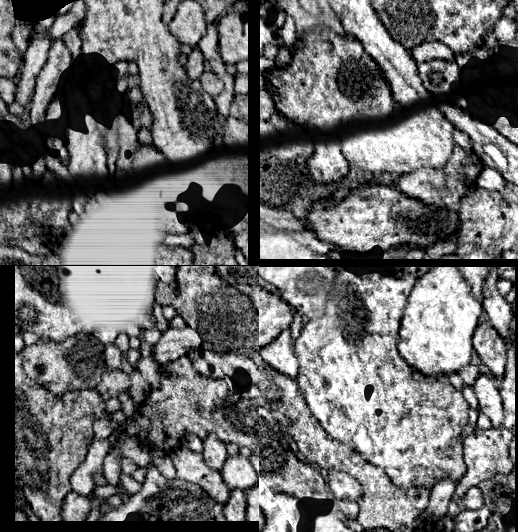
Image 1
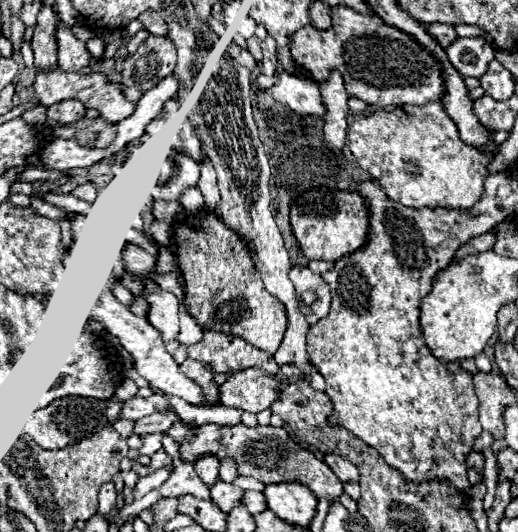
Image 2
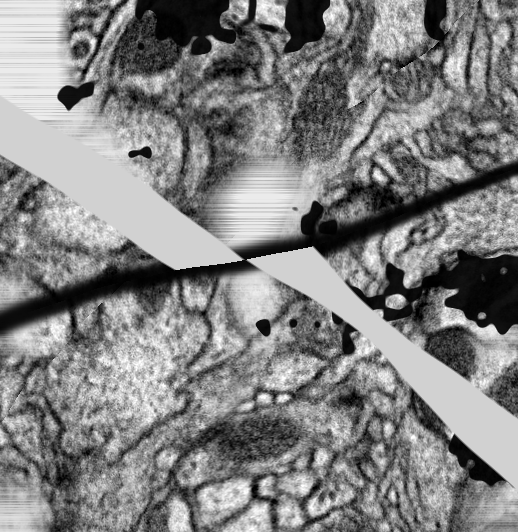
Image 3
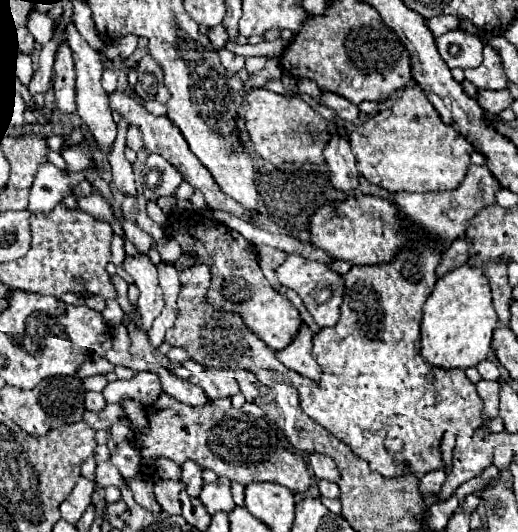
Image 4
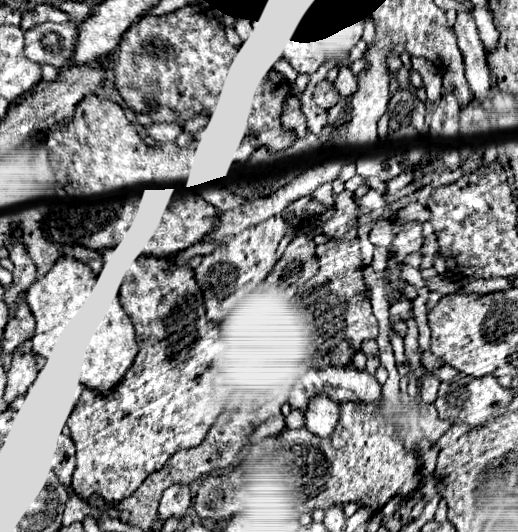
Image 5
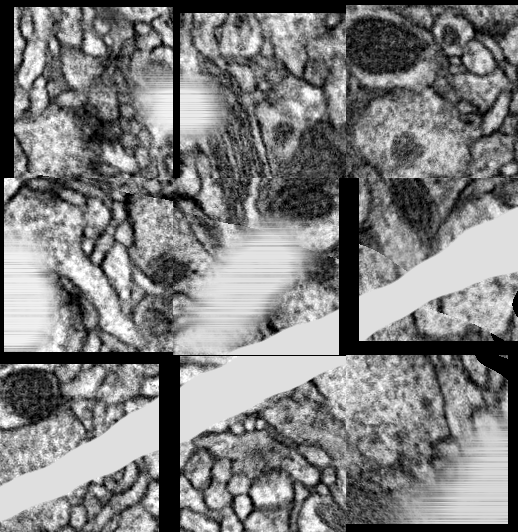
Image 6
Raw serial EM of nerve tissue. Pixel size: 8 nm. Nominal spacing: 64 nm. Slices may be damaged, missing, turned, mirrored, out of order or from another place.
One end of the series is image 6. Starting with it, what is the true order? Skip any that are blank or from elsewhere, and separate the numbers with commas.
6, 2, 3, 4, 1, 5

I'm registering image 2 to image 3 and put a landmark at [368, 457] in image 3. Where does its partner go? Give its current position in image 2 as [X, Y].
[158, 468]

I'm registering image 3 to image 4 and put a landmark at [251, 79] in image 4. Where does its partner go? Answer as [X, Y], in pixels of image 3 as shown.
[289, 78]

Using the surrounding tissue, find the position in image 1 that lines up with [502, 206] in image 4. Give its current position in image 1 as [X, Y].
[495, 188]

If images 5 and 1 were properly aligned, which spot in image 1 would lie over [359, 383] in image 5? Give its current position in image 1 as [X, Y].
[178, 343]

